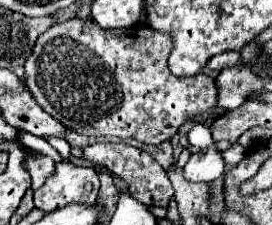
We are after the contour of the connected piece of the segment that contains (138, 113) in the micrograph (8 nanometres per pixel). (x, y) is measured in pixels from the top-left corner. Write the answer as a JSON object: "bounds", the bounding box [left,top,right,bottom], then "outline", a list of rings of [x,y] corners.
{"bounds":[25,19,219,145],"outline":[[[69,19],[63,23],[55,23],[53,27],[49,27],[35,43],[29,59],[25,61],[25,85],[29,87],[31,95],[35,97],[35,101],[55,119],[59,119],[65,127],[69,127],[71,131],[77,131],[81,135],[91,135],[91,137],[117,137],[117,139],[135,139],[139,143],[147,143],[147,145],[159,145],[163,141],[169,141],[177,129],[185,123],[185,121],[197,121],[201,119],[207,111],[211,111],[217,103],[219,103],[219,89],[217,89],[217,79],[201,73],[199,77],[175,77],[169,67],[167,67],[167,59],[171,55],[173,49],[173,37],[169,33],[161,33],[155,29],[149,29],[147,25],[135,25],[135,29],[125,29],[123,33],[115,33],[115,31],[107,31],[101,29],[93,19]]]}

